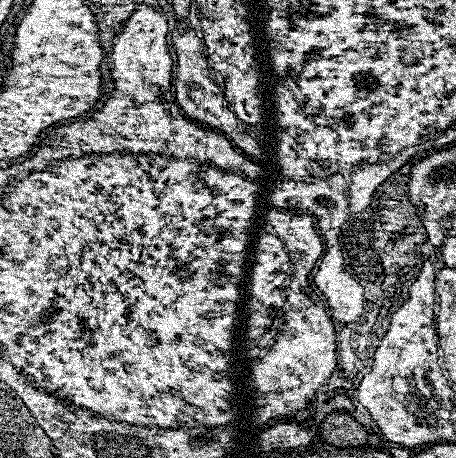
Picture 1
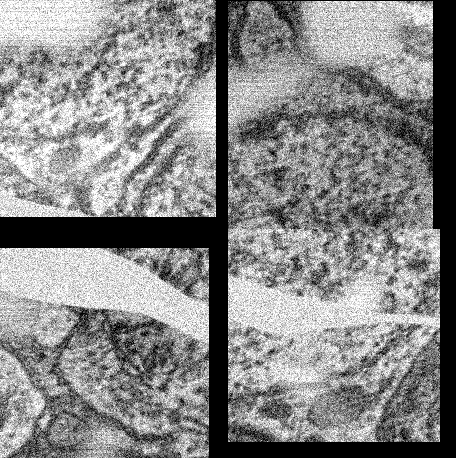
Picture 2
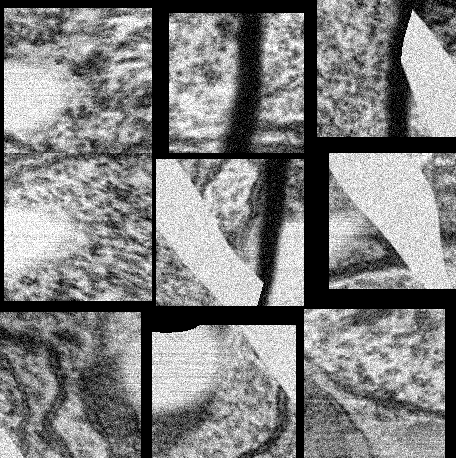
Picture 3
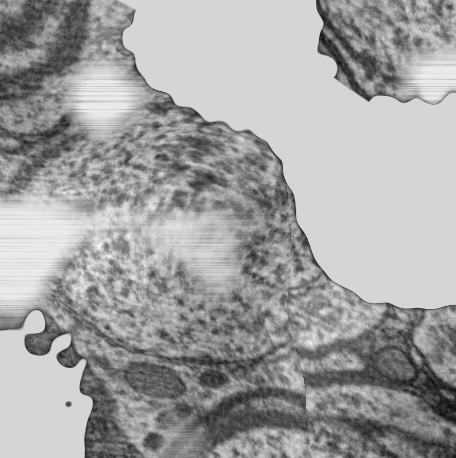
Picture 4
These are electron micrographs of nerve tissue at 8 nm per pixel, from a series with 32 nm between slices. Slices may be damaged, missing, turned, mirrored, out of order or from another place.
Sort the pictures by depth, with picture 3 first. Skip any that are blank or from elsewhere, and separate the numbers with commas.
3, 1, 4, 2

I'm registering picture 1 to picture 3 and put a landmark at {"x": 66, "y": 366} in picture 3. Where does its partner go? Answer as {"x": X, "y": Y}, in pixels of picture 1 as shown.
{"x": 325, "y": 225}

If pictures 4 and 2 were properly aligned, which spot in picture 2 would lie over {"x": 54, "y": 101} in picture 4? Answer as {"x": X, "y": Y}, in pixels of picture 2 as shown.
{"x": 394, "y": 66}

